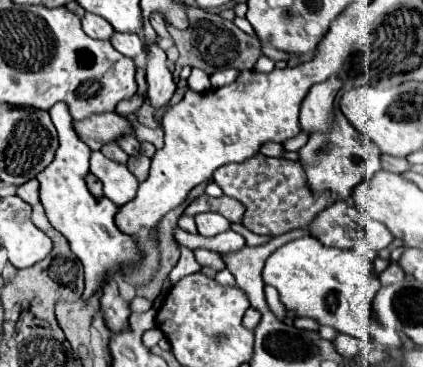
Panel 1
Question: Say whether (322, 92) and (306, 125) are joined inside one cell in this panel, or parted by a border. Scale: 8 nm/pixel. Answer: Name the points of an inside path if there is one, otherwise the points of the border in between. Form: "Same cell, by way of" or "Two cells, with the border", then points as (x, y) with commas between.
Same cell, by way of (313, 122)

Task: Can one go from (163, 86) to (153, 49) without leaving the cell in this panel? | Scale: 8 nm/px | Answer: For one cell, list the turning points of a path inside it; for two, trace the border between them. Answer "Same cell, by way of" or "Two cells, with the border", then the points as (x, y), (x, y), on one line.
Same cell, by way of (157, 68)

